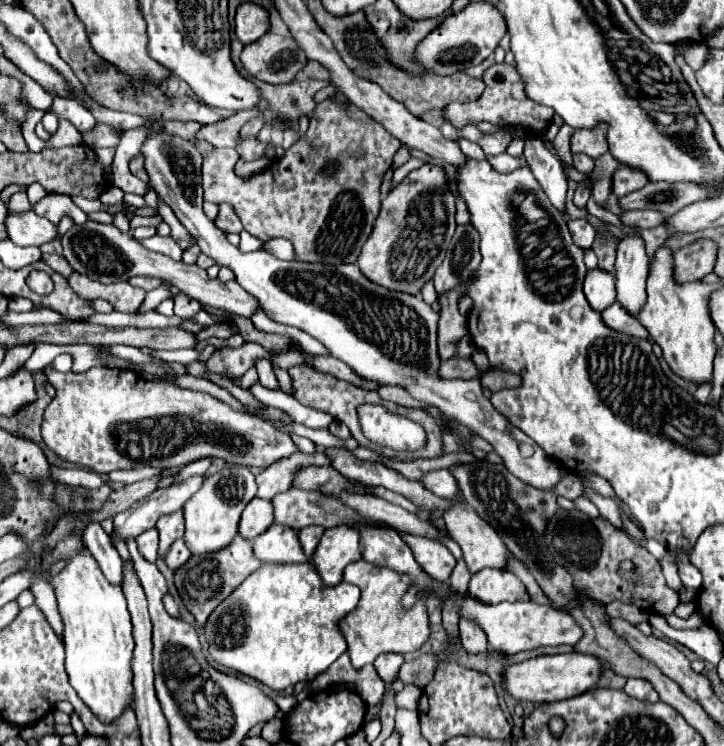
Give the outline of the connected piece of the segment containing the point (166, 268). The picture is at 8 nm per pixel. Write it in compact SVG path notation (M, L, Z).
M88 220L82 226L72 226L68 230L62 236L62 246L64 246L64 258L70 262L70 266L76 272L86 274L88 278L98 280L102 284L124 282L132 276L156 276L160 280L168 280L170 284L180 288L180 292L198 300L200 304L212 306L218 310L226 310L230 314L250 318L258 306L256 298L252 294L248 294L246 290L242 290L236 280L232 280L228 284L224 284L220 280L210 280L206 270L200 268L198 264L184 264L184 262L176 262L164 254L150 252L150 250L142 248L136 240L132 240L130 234L120 232L116 226L98 224L98 222Z

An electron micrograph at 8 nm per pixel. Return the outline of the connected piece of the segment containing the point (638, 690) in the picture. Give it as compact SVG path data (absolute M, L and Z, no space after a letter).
M628 678L624 692L632 698L644 700L644 702L658 702L658 692L648 684L644 678Z

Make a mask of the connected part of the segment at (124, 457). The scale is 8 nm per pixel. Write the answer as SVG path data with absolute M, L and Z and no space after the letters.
M48 364L44 374L56 388L56 396L48 404L42 422L46 448L58 458L98 474L138 466L186 466L204 456L266 468L296 452L288 434L232 410L206 392L144 380L132 370L118 368L90 368L82 374L62 374Z

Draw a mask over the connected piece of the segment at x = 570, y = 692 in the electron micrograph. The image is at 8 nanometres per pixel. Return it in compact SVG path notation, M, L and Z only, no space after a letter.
M570 652L570 654L556 654L556 656L536 656L526 662L512 664L506 668L502 678L506 684L506 692L516 702L528 700L528 702L546 704L546 702L566 700L566 698L572 698L572 696L578 696L578 694L590 690L598 682L600 672L602 672L602 668L594 656Z

